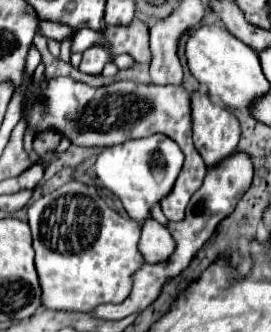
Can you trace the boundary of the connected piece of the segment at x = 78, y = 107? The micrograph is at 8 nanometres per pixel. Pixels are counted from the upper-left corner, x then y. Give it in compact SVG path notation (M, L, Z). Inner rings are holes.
M51 77L47 79L43 95L39 95L33 107L29 107L31 91L33 79L23 95L21 119L27 121L27 127L33 129L35 135L45 131L57 131L63 133L73 145L89 149L107 149L125 143L127 139L143 139L155 133L173 139L181 147L185 163L173 191L169 193L169 199L161 201L161 209L169 221L185 219L185 207L191 195L201 187L207 173L205 163L201 163L201 155L197 155L197 149L193 149L191 141L191 93L187 89L183 89L181 85L153 85L129 79L115 81L105 87L91 87L73 81L71 77Z

